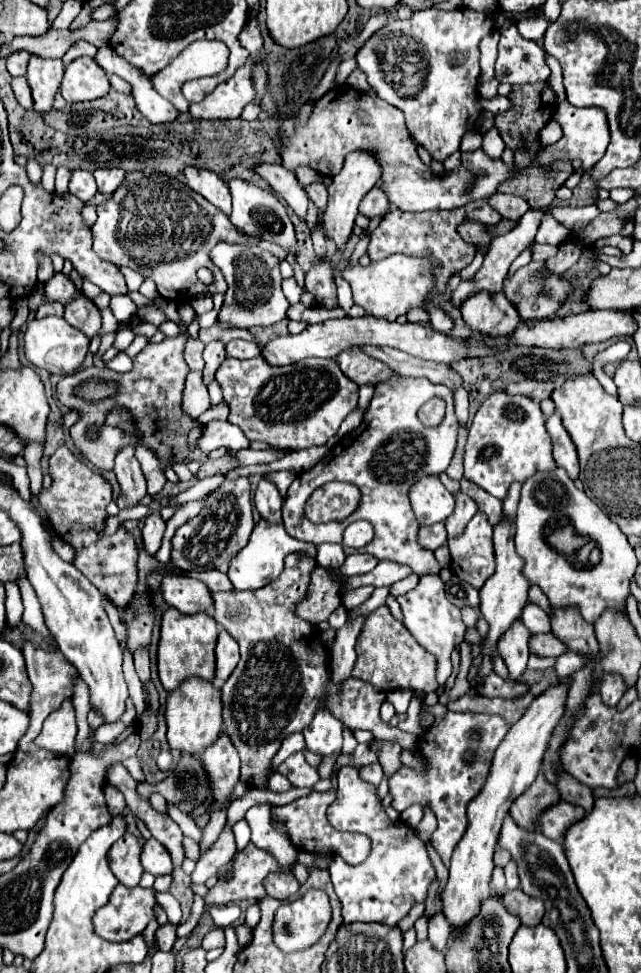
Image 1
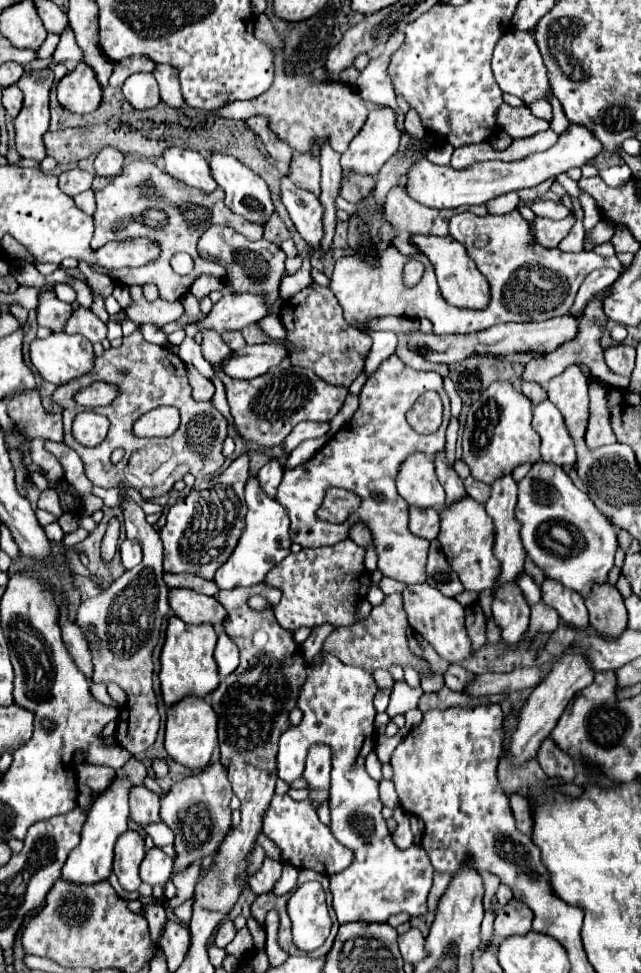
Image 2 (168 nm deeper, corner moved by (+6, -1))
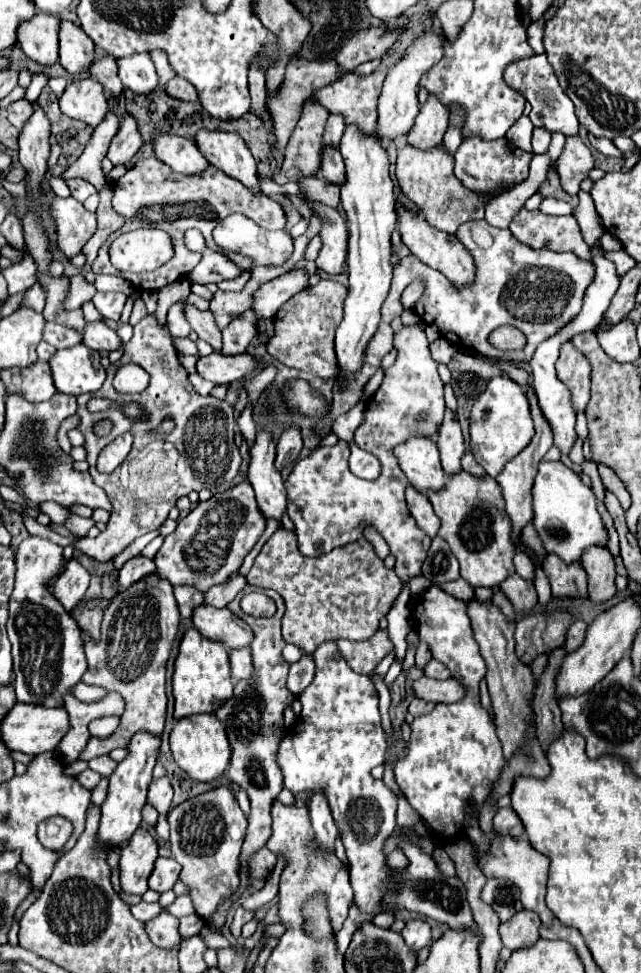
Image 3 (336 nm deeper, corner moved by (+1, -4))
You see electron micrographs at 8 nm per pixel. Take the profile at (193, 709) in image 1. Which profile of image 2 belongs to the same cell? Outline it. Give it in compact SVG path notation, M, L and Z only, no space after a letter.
M188 696L186 700L180 700L178 704L168 708L168 718L166 718L166 740L164 748L168 756L190 768L190 770L202 770L210 764L212 752L218 746L218 732L216 732L216 716L206 698L196 698Z

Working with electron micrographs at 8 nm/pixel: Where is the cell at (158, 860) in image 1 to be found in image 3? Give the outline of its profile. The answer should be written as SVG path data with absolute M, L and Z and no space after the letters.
M159 857L155 861L155 869L149 877L149 889L157 891L157 893L165 893L169 889L173 889L177 877L179 877L179 863L173 857Z

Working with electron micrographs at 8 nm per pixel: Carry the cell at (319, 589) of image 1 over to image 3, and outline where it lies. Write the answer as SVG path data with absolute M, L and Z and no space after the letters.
M279 529L273 533L273 537L263 545L261 553L257 555L255 565L247 575L247 583L255 587L273 589L285 599L287 611L283 615L283 639L287 643L299 645L303 653L313 653L315 647L319 647L321 643L335 641L335 639L365 641L377 631L379 619L387 615L395 597L403 589L403 581L395 575L393 569L387 569L381 559L375 557L369 559L369 549L373 547L367 539L357 539L355 543L347 543L343 547L333 549L331 553L319 557L305 557L297 549L295 533Z

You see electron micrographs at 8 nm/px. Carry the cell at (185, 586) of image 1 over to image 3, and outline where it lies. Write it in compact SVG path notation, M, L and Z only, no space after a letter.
M199 605L195 607L191 621L195 629L201 631L201 635L205 635L211 641L223 643L227 649L249 647L253 639L249 625L237 615L233 615L227 607L215 609L215 607Z

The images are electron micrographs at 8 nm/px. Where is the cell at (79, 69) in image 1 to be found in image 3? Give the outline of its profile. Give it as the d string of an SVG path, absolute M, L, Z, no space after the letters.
M85 77L67 85L59 99L61 111L71 117L97 127L107 113L107 97L99 81Z

